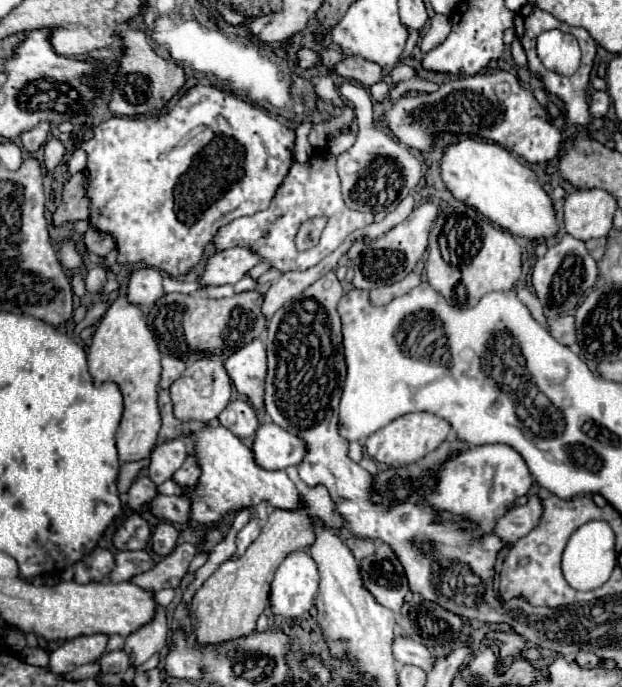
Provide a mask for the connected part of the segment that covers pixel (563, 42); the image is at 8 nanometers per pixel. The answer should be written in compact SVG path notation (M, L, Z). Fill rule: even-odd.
M550 29L538 37L538 57L558 75L574 75L580 67L580 47L574 35Z

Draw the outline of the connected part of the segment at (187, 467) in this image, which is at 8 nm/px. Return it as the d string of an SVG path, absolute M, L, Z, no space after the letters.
M190 451L190 455L186 457L184 465L174 473L174 481L178 485L194 485L198 481L198 459L194 459L194 451Z

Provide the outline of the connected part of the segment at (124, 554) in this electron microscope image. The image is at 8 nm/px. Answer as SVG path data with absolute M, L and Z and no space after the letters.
M118 551L116 567L110 573L110 581L130 581L134 575L150 571L150 567L154 567L154 559L148 551Z

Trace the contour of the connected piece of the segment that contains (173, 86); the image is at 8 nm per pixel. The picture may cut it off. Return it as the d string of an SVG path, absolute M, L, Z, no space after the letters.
M120 25L118 33L122 35L122 41L126 45L126 53L122 57L122 67L118 73L116 89L108 107L114 115L124 115L124 117L140 117L148 113L156 115L180 91L180 87L186 85L188 77L176 61L162 59L154 51L154 45L150 43L150 39L146 37L142 29L132 27L132 25Z

